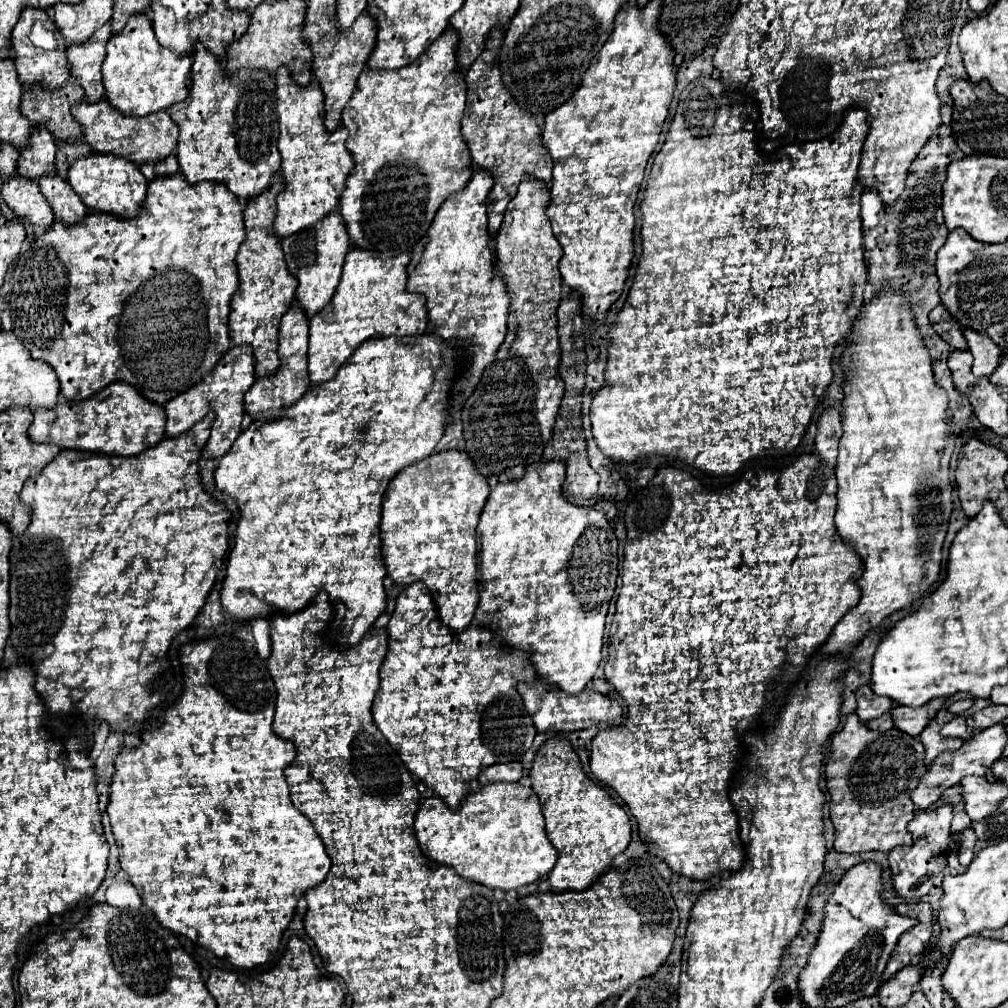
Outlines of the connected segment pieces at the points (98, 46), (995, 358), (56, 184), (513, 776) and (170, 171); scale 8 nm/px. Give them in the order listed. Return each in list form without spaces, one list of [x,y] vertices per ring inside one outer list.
[[[103,25],[95,31],[87,41],[67,47],[67,61],[71,67],[71,77],[75,77],[85,89],[85,99],[89,103],[97,103],[103,99],[103,81],[101,81],[101,65],[105,59],[105,45],[111,37],[111,25]]]
[[[963,329],[963,335],[967,339],[967,347],[973,353],[973,373],[985,375],[989,377],[995,367],[999,365],[999,357],[1001,357],[1001,349],[999,345],[993,345],[993,341],[989,341],[989,337],[985,337],[985,333],[977,333],[973,329]]]
[[[59,175],[41,177],[39,189],[41,189],[45,201],[49,201],[53,215],[57,219],[61,219],[61,223],[73,225],[87,217],[85,205],[81,205],[81,199],[77,197],[77,193],[73,193],[73,189],[67,185],[67,181],[61,179]]]
[[[497,763],[497,765],[487,767],[479,775],[479,783],[481,785],[489,785],[489,783],[497,783],[497,781],[517,783],[521,779],[521,773],[523,773],[521,763]]]
[[[171,155],[171,157],[167,157],[165,161],[161,161],[161,163],[157,163],[153,169],[149,169],[149,171],[141,171],[149,181],[153,181],[155,177],[161,177],[161,175],[175,175],[179,171],[179,165],[177,165],[177,157],[175,155]]]

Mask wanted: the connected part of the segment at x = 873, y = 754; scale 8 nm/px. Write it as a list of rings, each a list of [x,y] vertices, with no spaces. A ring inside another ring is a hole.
[[[855,713],[847,715],[843,729],[831,739],[831,759],[825,765],[837,851],[891,851],[903,845],[907,823],[915,815],[911,791],[927,773],[923,759],[925,747],[917,737],[909,737],[899,729],[873,731],[861,723]]]

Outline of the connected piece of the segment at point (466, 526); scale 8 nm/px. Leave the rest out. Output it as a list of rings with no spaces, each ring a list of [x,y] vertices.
[[[441,451],[419,463],[409,465],[405,471],[399,471],[389,483],[383,495],[383,513],[381,513],[381,551],[389,577],[395,585],[409,585],[413,581],[423,581],[437,607],[439,619],[451,629],[451,633],[461,633],[473,621],[473,613],[479,599],[477,589],[477,543],[475,529],[479,515],[489,497],[489,485],[483,475],[475,471],[473,461],[467,453],[459,451]]]

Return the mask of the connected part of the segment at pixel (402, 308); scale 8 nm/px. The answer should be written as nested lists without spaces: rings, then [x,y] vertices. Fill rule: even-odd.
[[[357,247],[349,249],[343,277],[333,299],[309,321],[309,379],[313,387],[331,381],[337,369],[367,339],[377,335],[417,337],[427,331],[425,295],[407,293],[405,289],[407,263],[407,253],[377,253]]]

